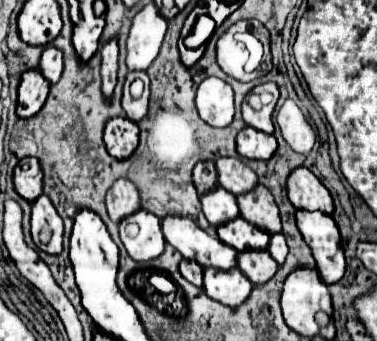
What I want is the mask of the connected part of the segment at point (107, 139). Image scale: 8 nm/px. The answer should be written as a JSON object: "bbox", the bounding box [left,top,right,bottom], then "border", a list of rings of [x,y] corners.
{"bbox":[104,118,138,158],"border":[[[112,118],[104,130],[104,144],[114,158],[130,158],[138,148],[138,124],[128,118]]]}

